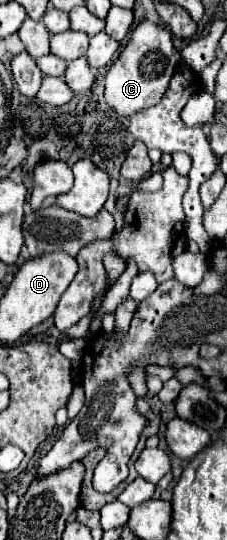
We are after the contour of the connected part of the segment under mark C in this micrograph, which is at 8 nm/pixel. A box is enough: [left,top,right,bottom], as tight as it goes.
[104,20,180,116]

